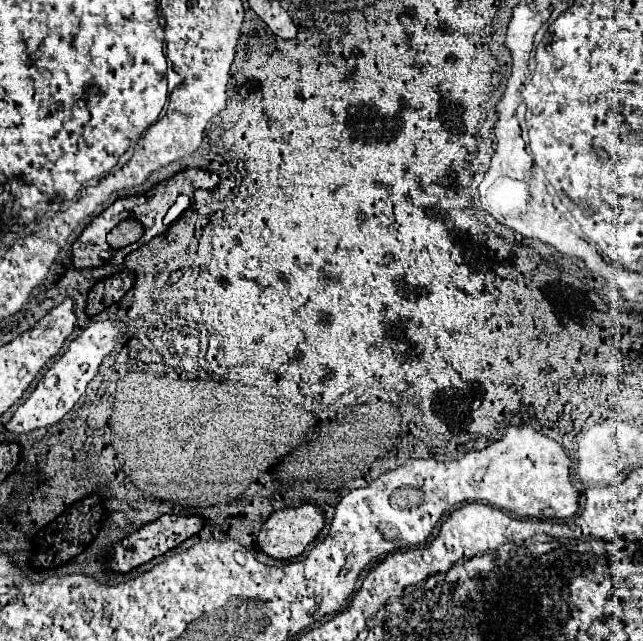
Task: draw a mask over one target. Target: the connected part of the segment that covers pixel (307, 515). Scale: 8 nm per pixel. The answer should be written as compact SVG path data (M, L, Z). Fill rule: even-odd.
M303 502L299 506L285 506L277 512L273 512L265 520L265 528L261 528L261 534L257 538L259 548L269 554L275 560L289 560L299 556L321 532L323 528L323 510L315 502Z

